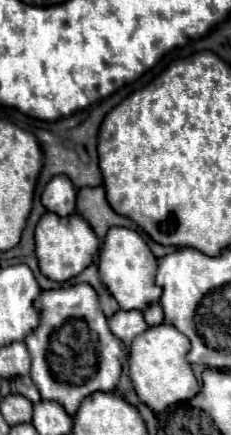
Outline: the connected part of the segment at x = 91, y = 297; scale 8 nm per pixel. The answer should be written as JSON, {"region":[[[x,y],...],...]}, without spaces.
{"region":[[[87,283],[69,289],[43,291],[39,309],[43,309],[43,321],[25,341],[31,355],[31,379],[35,381],[41,399],[57,401],[73,417],[85,397],[95,391],[113,391],[117,387],[127,349],[109,331],[97,293]]]}

